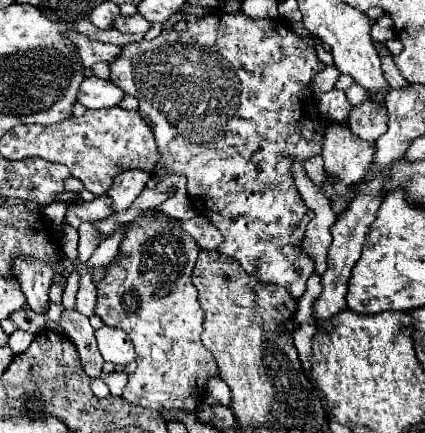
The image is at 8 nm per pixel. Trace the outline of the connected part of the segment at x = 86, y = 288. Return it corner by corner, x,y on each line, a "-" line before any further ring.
80,265
78,273
80,273
80,289
76,295
75,309
86,317
92,317
96,305
96,285
92,281
92,275
86,271
86,265

